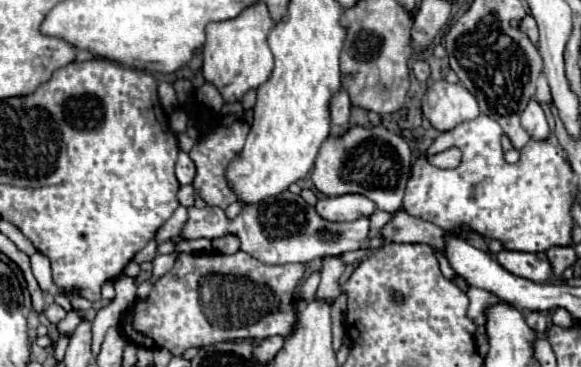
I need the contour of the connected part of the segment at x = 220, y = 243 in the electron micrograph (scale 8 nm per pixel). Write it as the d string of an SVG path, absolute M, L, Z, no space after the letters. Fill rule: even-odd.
M224 236L224 238L216 238L212 240L212 246L222 252L222 254L236 254L240 250L240 242L236 236Z

